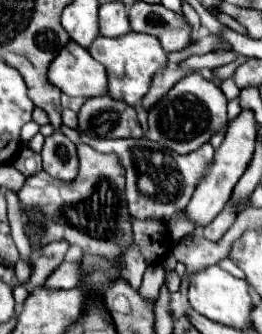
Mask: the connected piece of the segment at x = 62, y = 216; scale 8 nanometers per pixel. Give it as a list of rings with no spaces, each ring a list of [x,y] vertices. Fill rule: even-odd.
[[[79,144],[79,174],[75,182],[59,182],[47,172],[33,174],[19,190],[25,208],[41,206],[45,212],[45,240],[69,240],[83,250],[107,260],[117,260],[133,246],[131,214],[125,200],[125,170],[115,154],[101,154],[87,144]]]

